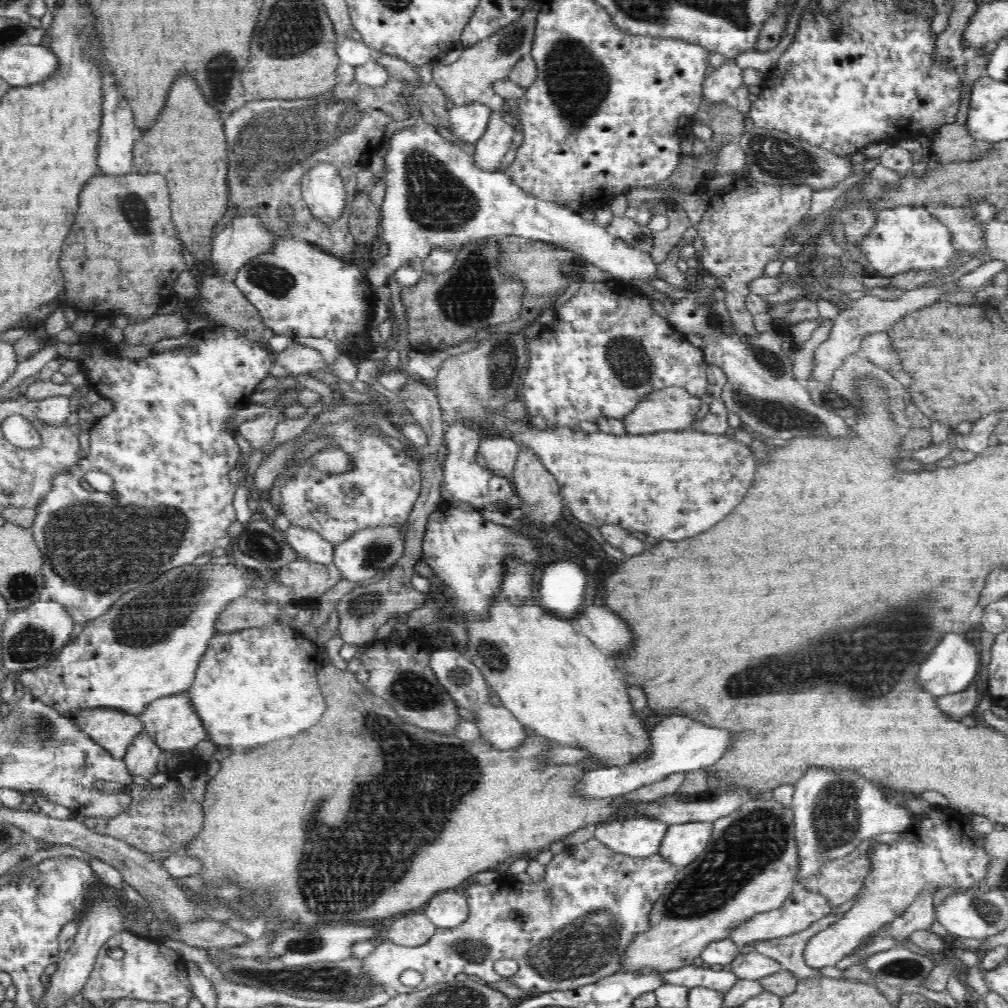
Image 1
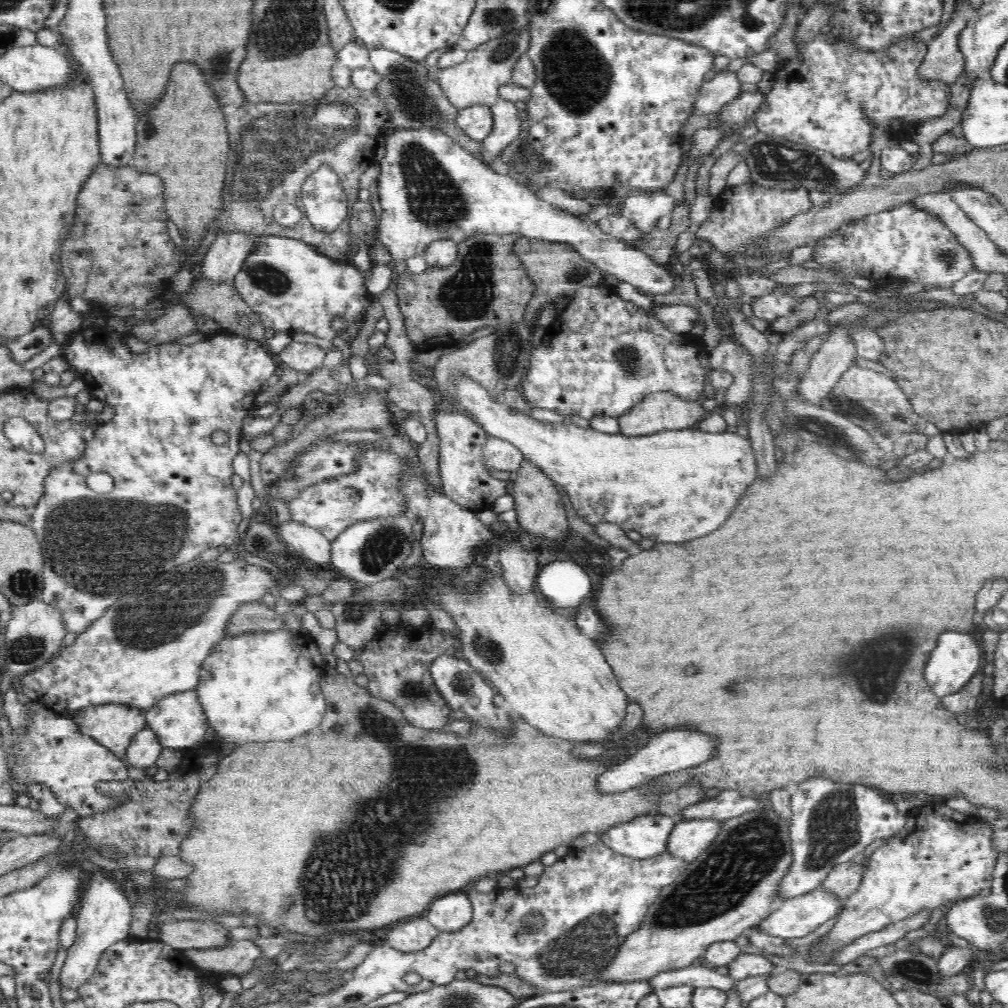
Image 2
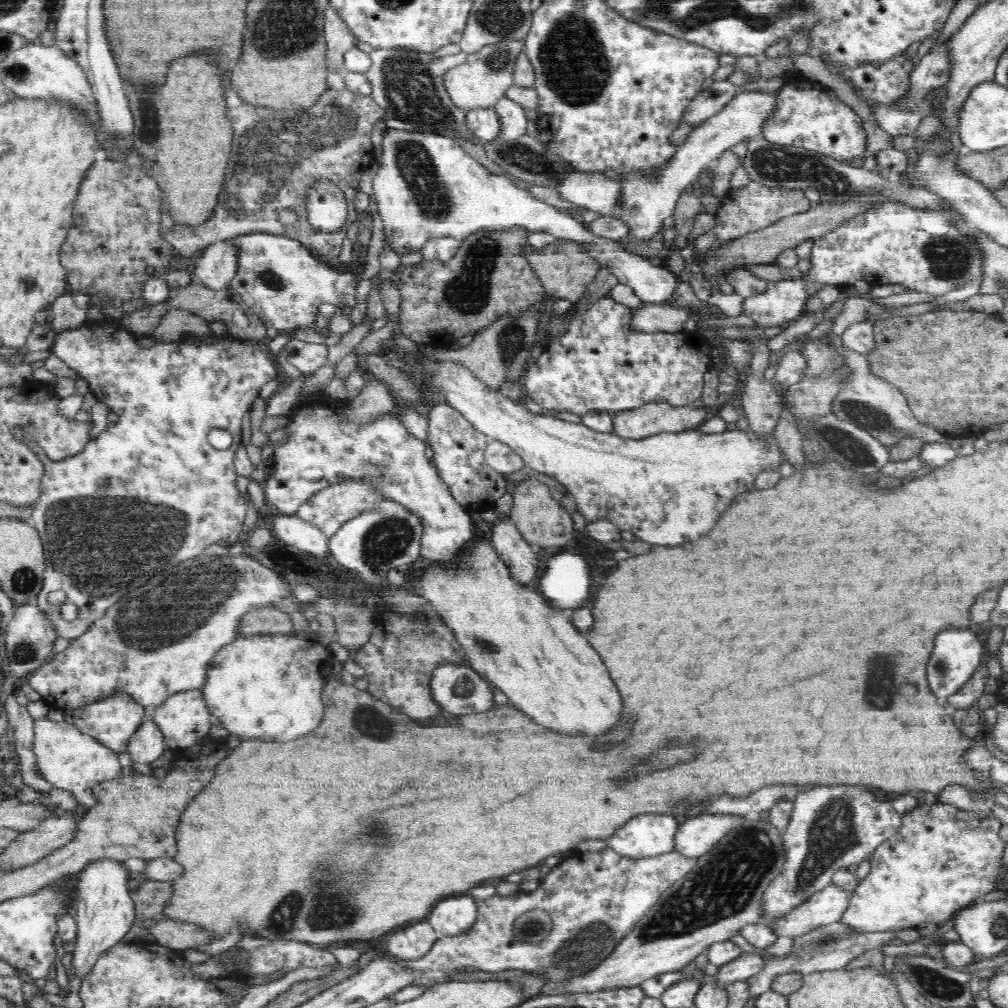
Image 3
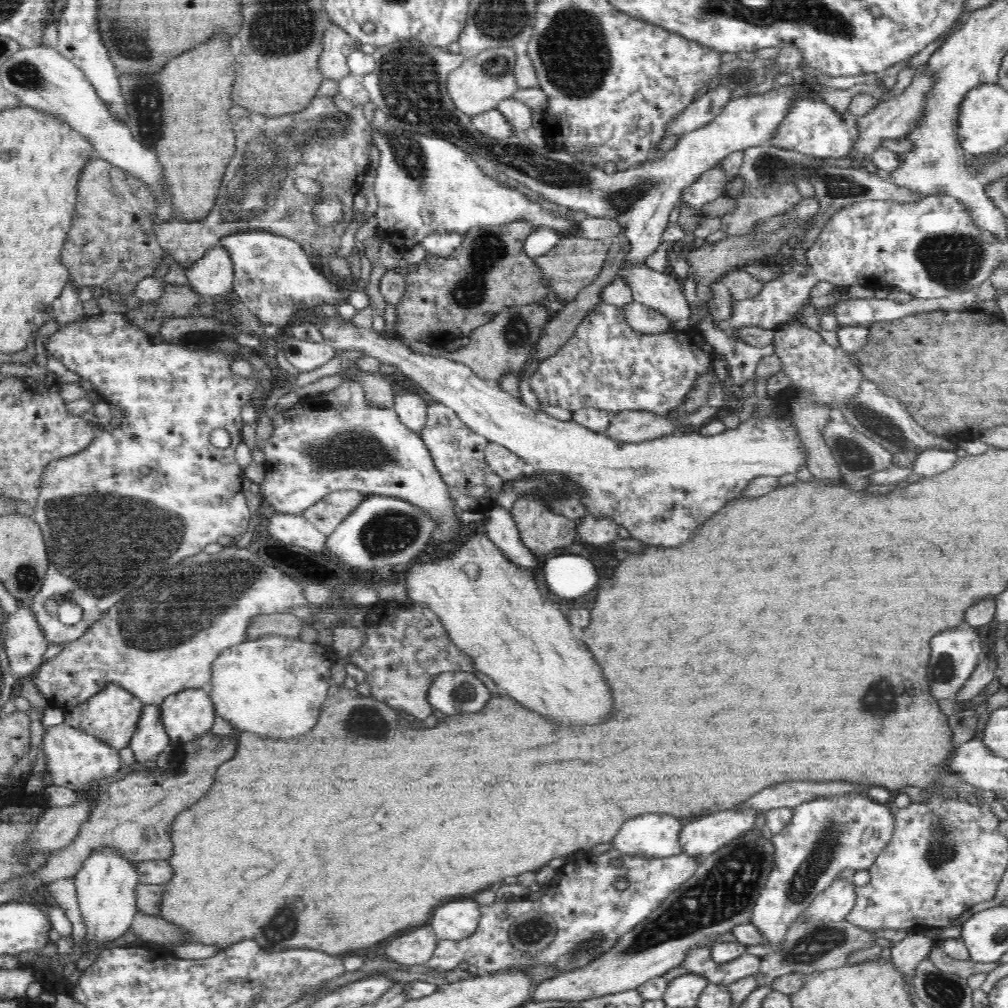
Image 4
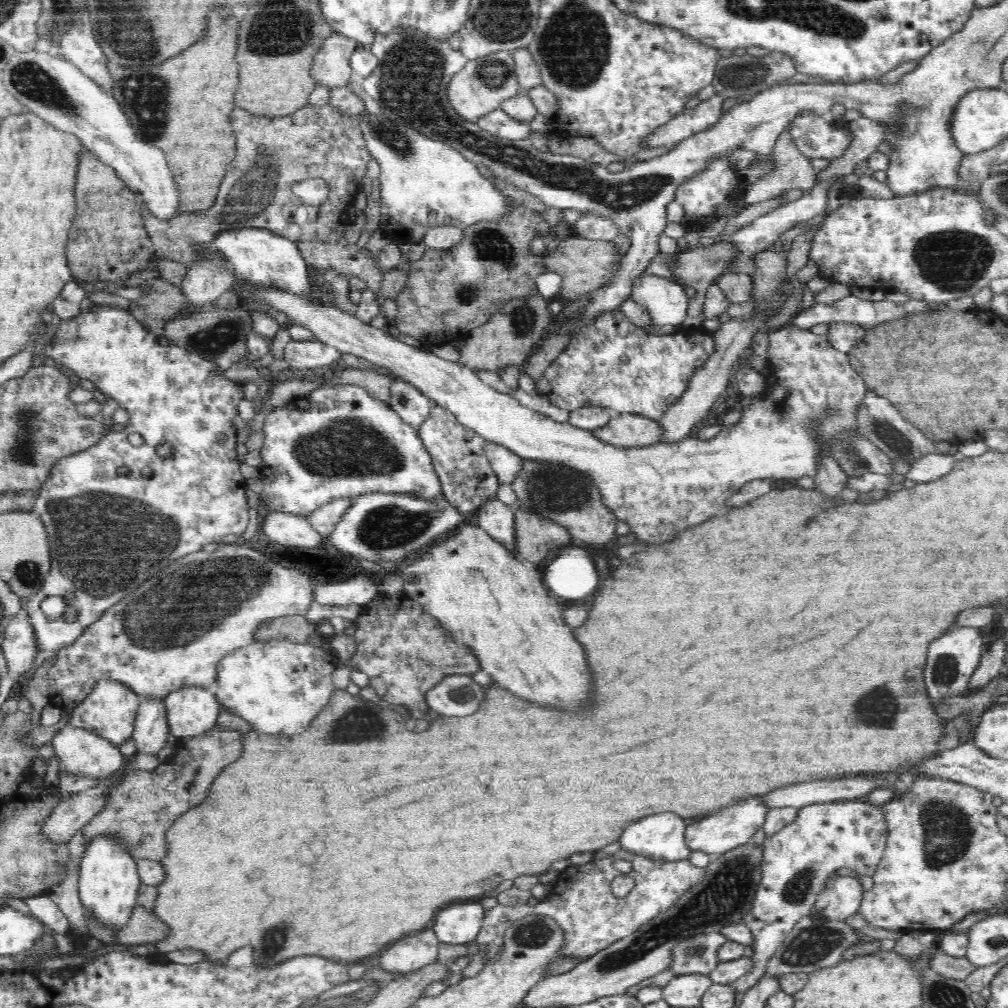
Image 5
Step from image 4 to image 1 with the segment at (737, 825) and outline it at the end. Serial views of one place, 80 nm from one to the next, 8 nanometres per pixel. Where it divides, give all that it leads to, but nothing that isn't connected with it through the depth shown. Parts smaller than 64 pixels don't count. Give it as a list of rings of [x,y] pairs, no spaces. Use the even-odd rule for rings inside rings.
[[[697,821],[670,825],[658,855],[681,868],[705,852],[712,836],[710,822]]]

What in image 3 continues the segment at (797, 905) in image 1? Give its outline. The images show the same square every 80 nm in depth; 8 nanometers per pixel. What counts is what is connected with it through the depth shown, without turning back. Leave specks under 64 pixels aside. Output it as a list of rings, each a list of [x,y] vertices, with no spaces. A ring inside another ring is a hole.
[[[830,885],[815,892],[804,904],[781,917],[774,926],[776,936],[790,938],[806,934],[813,928],[841,922],[850,905],[846,889]]]

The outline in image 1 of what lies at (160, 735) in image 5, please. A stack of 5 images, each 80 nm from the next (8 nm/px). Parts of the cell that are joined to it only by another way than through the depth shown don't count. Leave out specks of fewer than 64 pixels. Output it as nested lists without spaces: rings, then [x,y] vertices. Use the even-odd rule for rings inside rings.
[[[144,731],[132,741],[123,759],[131,776],[150,778],[158,774],[156,766],[158,766],[158,760],[160,762],[162,755],[163,750]]]

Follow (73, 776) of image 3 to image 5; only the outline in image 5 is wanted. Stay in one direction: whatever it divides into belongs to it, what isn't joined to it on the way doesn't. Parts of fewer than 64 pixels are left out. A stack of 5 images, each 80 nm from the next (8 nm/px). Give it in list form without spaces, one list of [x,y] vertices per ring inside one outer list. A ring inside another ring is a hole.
[[[71,724],[62,727],[51,739],[54,755],[59,758],[59,770],[65,770],[76,777],[106,779],[116,774],[126,764],[118,745],[114,745],[106,737],[94,731],[73,727]]]

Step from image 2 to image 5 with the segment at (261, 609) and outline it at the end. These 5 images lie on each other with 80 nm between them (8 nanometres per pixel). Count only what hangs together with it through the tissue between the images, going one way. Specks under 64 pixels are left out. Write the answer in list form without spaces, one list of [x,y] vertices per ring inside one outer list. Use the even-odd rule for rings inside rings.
[[[302,615],[280,616],[266,620],[254,632],[256,640],[290,640],[298,644],[306,644],[310,634],[318,633],[317,624],[308,621]]]

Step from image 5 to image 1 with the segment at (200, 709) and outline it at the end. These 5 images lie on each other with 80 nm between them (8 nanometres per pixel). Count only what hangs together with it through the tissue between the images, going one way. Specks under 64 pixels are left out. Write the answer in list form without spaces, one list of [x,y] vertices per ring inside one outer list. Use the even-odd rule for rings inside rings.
[[[186,692],[163,696],[158,700],[154,700],[138,717],[144,723],[144,731],[154,739],[154,743],[163,752],[167,751],[172,754],[191,752],[198,742],[207,740],[206,729],[202,725],[202,719],[196,713],[196,709],[194,709],[194,705],[190,701],[190,695]]]

